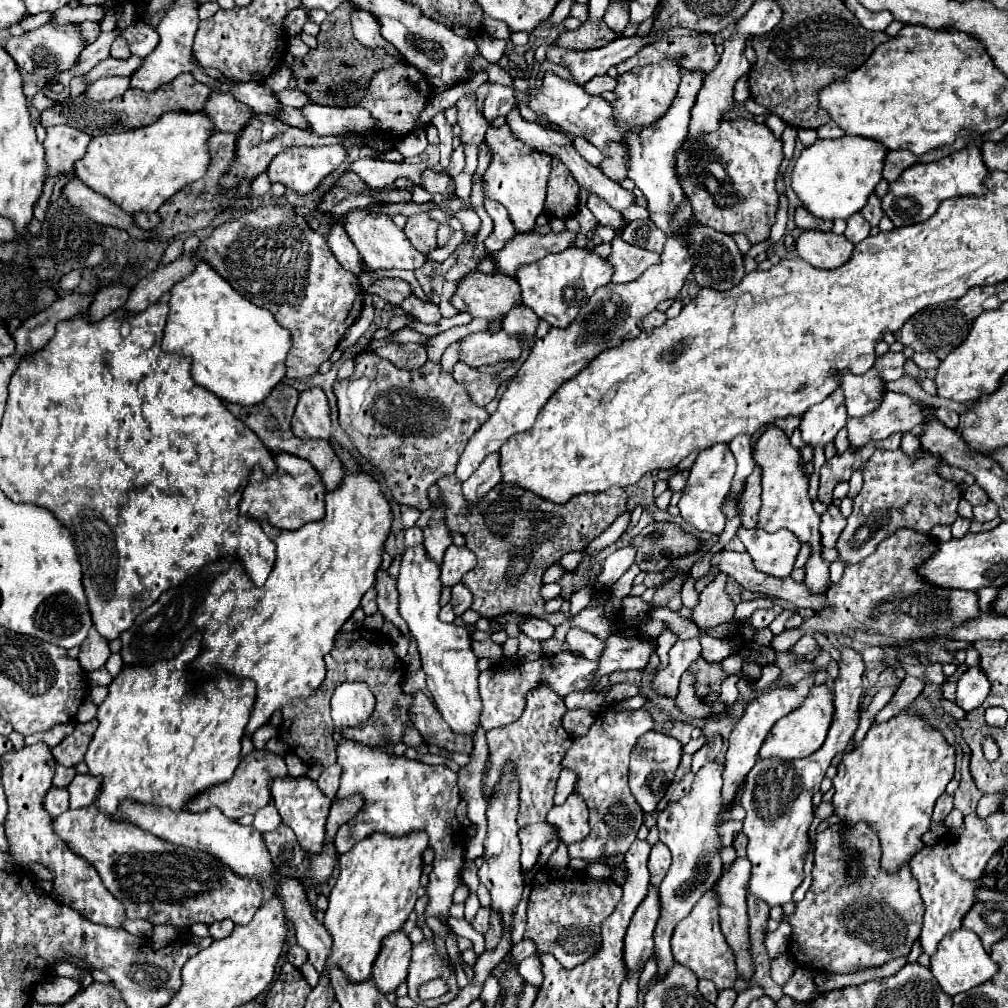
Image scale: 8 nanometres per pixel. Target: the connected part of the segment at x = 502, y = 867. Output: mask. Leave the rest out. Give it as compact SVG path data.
M512 773L504 777L500 783L500 793L492 797L492 803L488 803L488 833L484 841L484 863L478 869L478 879L482 885L488 887L492 895L490 907L500 915L504 931L512 929L514 911L522 897L522 867L520 867L520 841L518 841L518 825L516 825L516 813L518 813L518 801L516 801L516 781L512 781Z

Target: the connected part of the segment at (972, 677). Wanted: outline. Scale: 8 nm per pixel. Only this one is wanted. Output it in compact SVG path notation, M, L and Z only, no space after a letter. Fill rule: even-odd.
M968 667L958 679L956 705L962 707L964 711L972 711L980 707L986 701L990 687L992 685L980 667Z

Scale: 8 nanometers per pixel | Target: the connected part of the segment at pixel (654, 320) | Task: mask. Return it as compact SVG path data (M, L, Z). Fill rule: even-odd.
M652 311L652 313L648 313L648 315L640 321L640 329L642 329L644 333L652 333L656 327L664 325L664 321L666 321L666 315L664 315L664 313Z

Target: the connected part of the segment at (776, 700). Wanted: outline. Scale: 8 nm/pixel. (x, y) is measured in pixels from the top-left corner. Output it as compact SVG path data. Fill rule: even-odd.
M790 685L790 687L776 687L776 689L766 689L762 691L756 699L752 699L742 715L742 719L738 721L738 725L732 729L730 737L728 737L728 751L724 757L724 787L722 787L722 799L724 799L724 809L730 809L732 803L736 801L746 775L750 773L750 769L754 767L756 759L758 759L758 751L766 739L766 735L770 733L772 725L788 715L790 711L794 711L804 697L808 695L808 687L804 685Z

